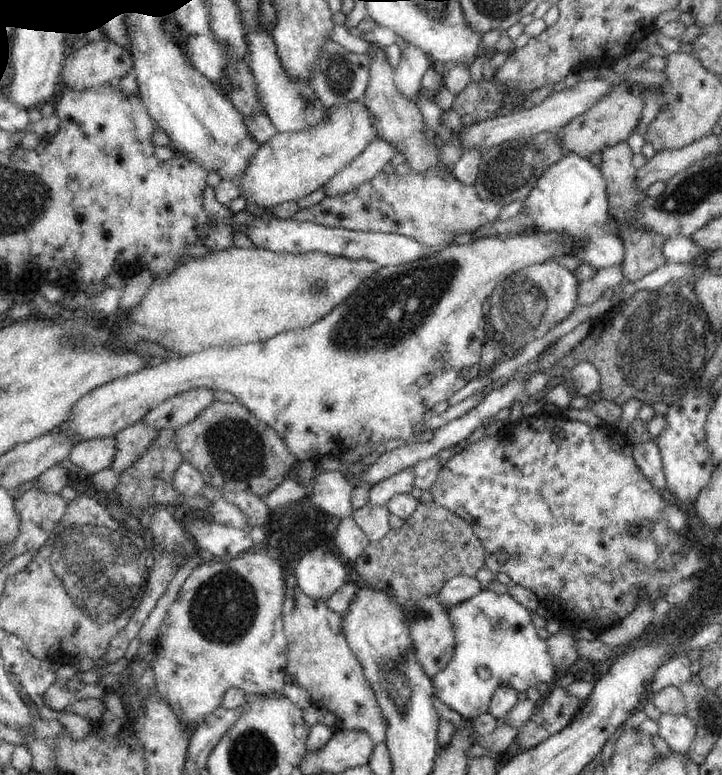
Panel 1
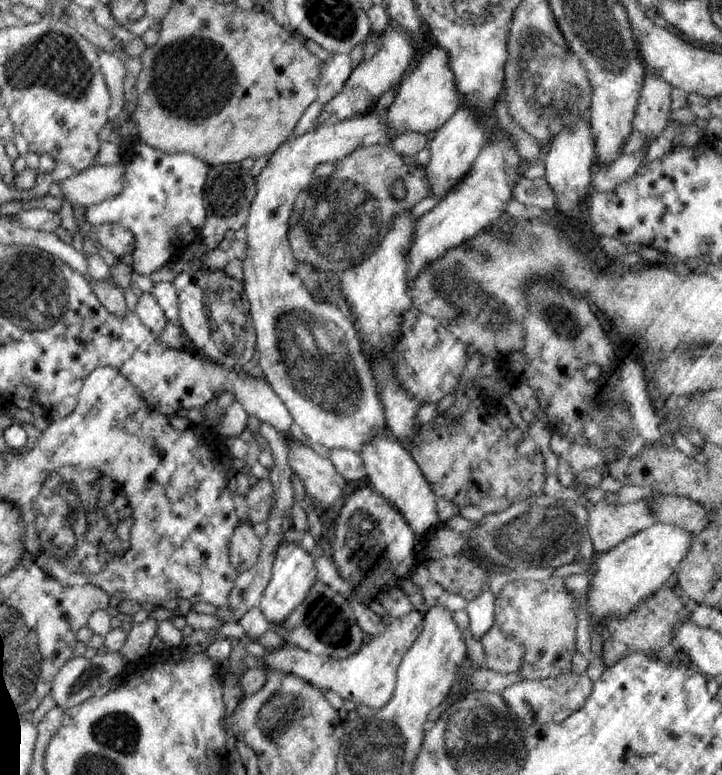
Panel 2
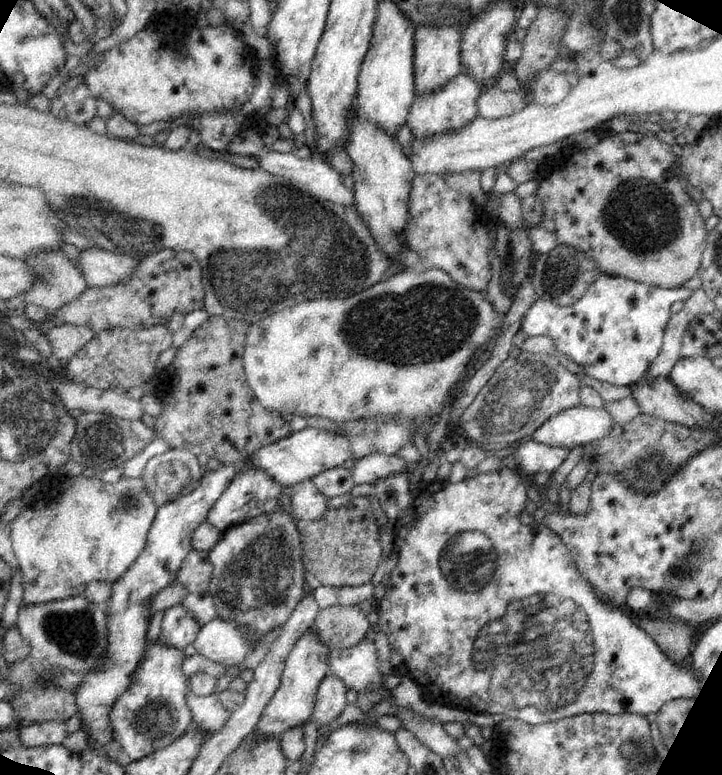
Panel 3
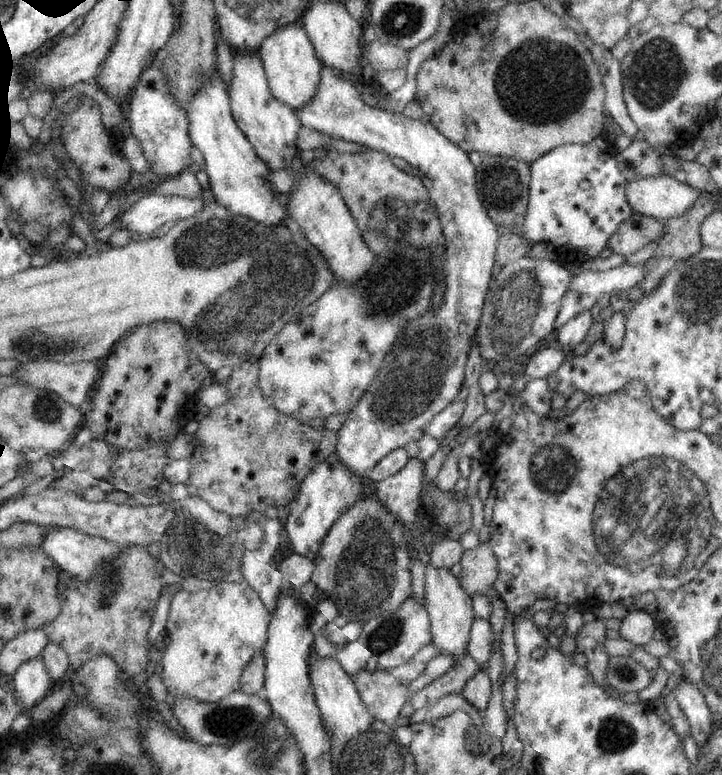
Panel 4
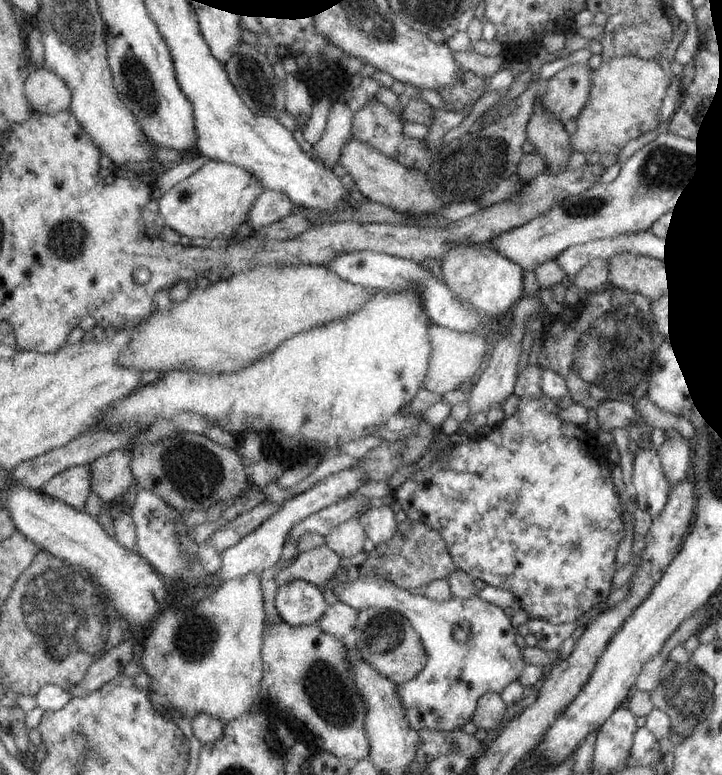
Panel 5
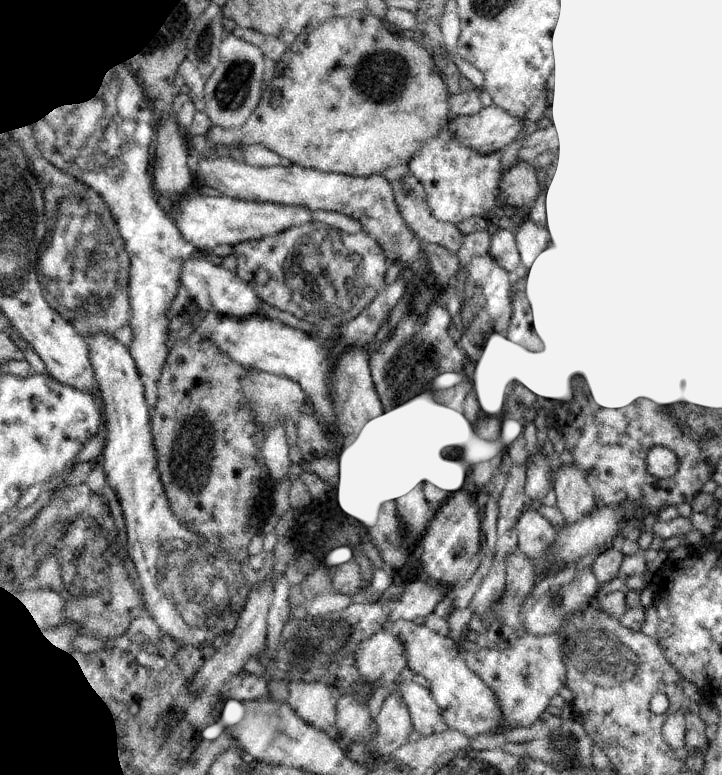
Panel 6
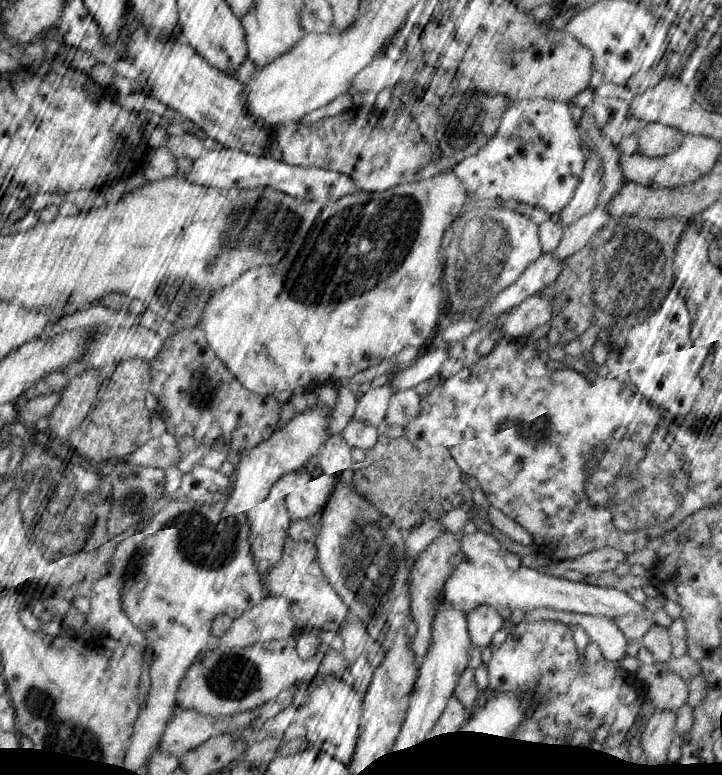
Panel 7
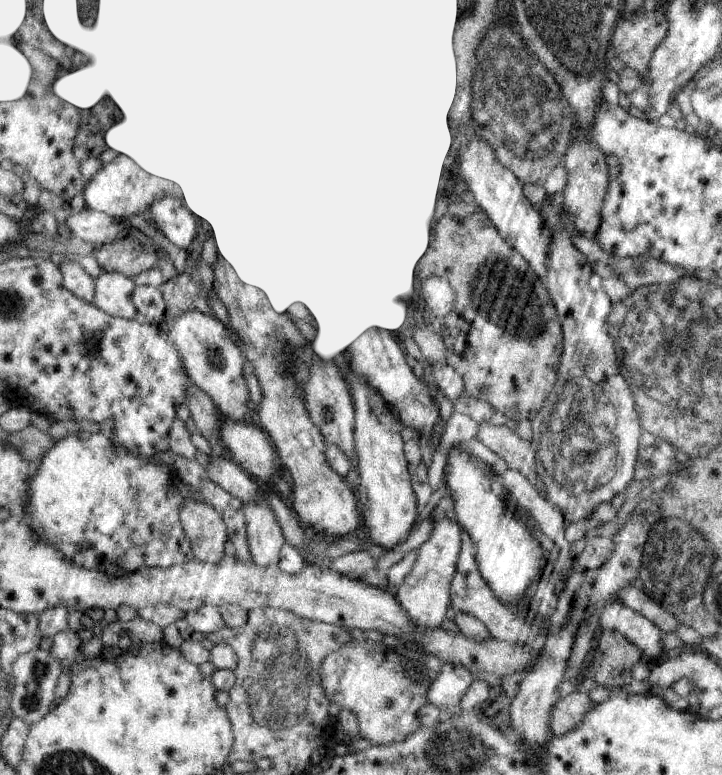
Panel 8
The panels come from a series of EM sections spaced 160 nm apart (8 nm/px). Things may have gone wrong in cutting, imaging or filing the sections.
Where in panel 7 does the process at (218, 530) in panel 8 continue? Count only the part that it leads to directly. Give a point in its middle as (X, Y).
(430, 573)

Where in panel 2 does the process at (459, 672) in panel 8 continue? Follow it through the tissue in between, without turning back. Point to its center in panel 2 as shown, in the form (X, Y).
(479, 609)

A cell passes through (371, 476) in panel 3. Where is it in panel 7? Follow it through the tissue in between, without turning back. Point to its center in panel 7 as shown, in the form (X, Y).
(373, 408)

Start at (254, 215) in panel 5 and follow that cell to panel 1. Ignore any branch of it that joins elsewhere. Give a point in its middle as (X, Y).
(365, 167)

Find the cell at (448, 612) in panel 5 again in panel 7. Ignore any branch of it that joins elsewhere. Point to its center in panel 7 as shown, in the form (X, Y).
(490, 576)

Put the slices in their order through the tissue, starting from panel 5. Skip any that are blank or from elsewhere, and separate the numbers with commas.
5, 1, 7, 3, 4, 2, 6, 8

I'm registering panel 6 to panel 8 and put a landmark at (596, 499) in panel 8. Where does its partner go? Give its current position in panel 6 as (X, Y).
(220, 648)

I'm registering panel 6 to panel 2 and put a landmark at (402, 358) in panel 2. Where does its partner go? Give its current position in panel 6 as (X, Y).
(340, 424)

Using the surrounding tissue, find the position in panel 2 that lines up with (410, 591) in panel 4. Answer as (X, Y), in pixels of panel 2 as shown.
(325, 588)

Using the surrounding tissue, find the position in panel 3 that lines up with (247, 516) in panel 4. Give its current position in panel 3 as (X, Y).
(179, 461)

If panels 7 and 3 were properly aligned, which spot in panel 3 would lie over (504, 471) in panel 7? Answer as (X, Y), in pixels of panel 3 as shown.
(417, 583)

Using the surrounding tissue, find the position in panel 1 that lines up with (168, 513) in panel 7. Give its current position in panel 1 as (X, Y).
(209, 577)

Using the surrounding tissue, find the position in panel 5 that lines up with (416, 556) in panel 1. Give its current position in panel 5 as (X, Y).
(390, 570)

